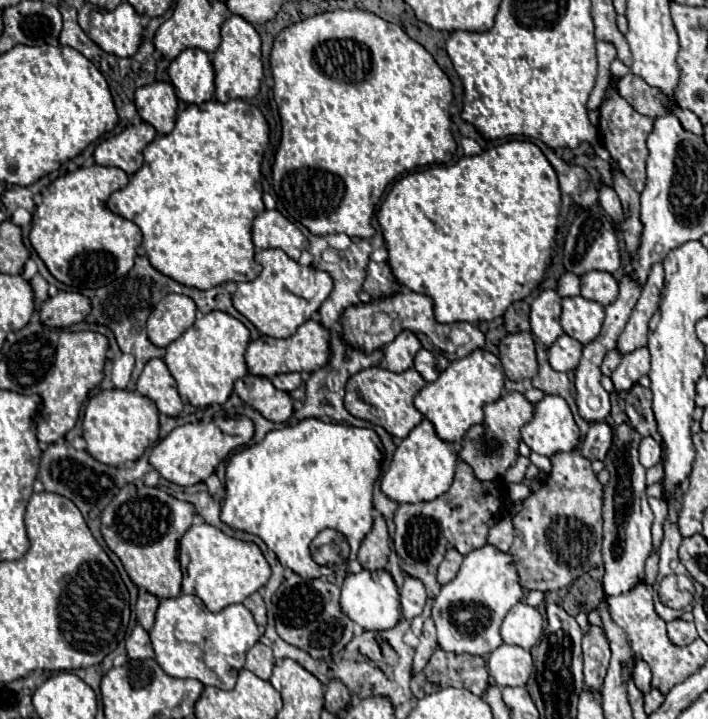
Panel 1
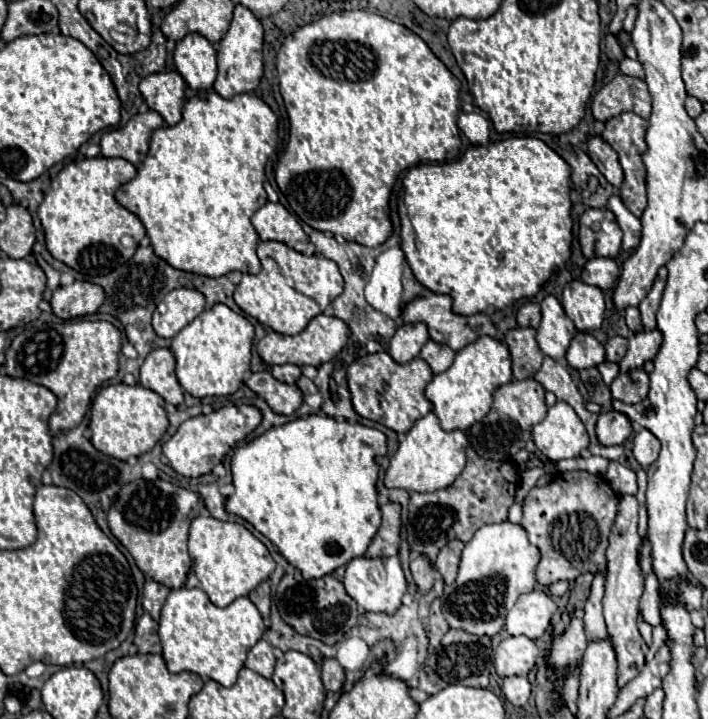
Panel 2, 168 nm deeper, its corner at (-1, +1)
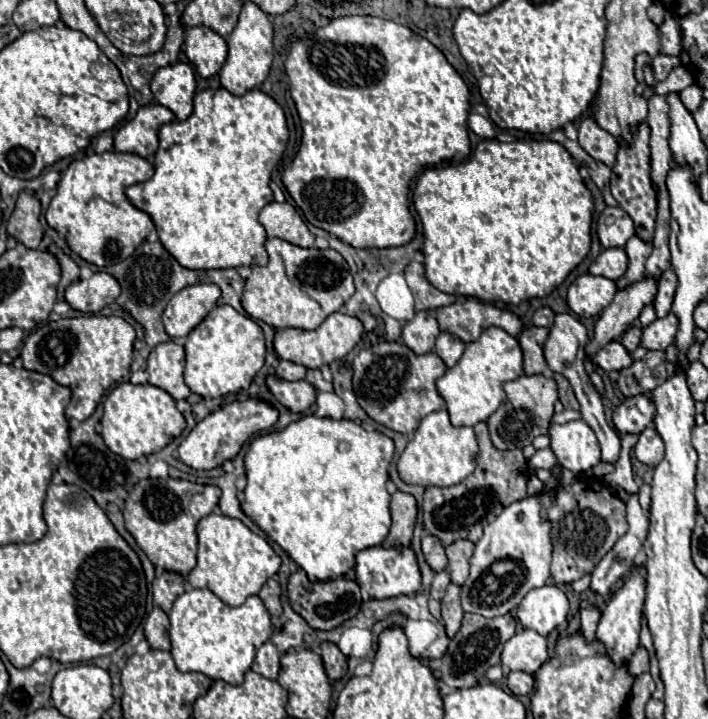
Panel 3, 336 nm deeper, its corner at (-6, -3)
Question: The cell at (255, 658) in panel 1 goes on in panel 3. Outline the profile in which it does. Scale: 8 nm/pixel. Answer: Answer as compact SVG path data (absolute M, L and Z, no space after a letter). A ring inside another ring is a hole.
M266 641L256 651L256 657L254 657L254 663L252 663L252 671L264 675L266 679L276 679L278 677L278 671L280 671L280 653L278 653L278 649L270 641Z

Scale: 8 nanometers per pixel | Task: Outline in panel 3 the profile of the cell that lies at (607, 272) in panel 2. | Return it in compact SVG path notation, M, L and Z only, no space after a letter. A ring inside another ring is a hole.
M608 247L594 259L594 263L590 265L590 273L604 275L616 281L620 275L624 275L626 265L628 265L628 255L624 247Z

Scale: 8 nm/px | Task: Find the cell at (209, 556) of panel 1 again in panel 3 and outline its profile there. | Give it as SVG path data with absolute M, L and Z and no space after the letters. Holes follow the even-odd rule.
M210 513L198 523L198 565L188 573L188 583L196 589L210 589L224 603L236 607L250 595L256 595L266 579L274 577L280 569L280 557L270 543L252 533L240 519L222 513Z

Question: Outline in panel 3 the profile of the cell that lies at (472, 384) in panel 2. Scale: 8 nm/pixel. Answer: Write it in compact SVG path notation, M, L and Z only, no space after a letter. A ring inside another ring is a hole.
M500 327L486 329L476 341L466 345L466 351L460 357L460 361L436 381L438 393L446 401L452 425L460 427L486 421L506 397L502 385L506 381L518 379L522 373L522 349L518 339Z

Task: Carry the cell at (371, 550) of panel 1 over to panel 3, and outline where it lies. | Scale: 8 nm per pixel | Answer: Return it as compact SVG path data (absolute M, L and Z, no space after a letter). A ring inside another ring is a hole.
M396 491L392 495L390 511L392 511L392 529L390 529L390 533L388 533L388 537L384 539L382 545L384 547L410 545L412 531L414 531L414 525L416 525L416 515L418 515L416 499L410 493Z

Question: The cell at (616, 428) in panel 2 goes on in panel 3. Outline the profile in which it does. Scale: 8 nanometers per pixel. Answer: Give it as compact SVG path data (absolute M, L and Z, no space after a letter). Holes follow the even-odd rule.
M650 393L624 399L614 411L614 425L620 433L642 433L654 419L656 407Z

